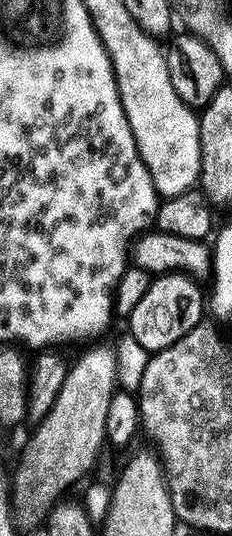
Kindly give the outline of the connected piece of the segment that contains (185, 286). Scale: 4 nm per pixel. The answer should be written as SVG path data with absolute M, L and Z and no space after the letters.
M168 274L153 278L152 288L142 297L138 309L130 316L132 323L132 339L147 353L155 353L170 349L170 345L178 345L182 337L186 337L195 327L205 322L206 295L201 284L182 274Z

